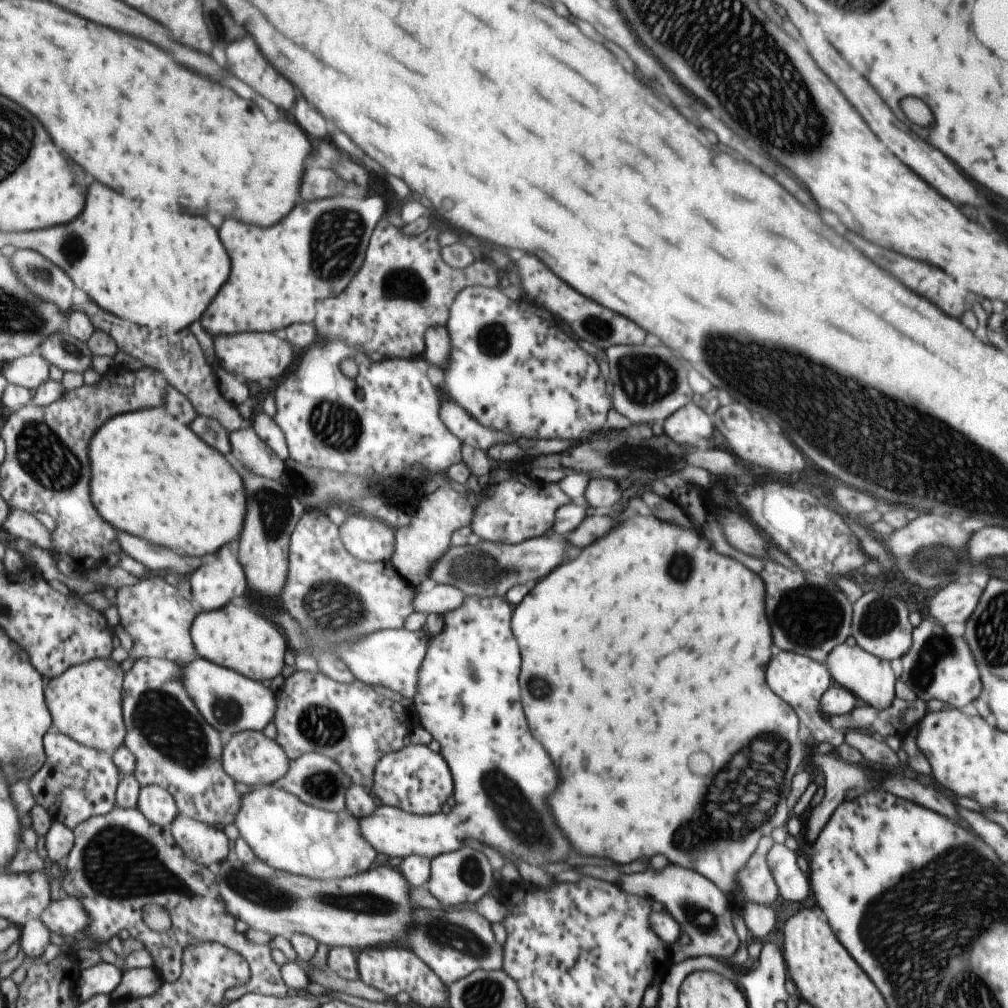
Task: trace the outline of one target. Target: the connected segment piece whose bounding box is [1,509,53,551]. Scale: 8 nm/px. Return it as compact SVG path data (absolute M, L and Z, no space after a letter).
M13 509L7 522L1 527L13 538L23 538L43 550L53 550L53 534L30 511Z

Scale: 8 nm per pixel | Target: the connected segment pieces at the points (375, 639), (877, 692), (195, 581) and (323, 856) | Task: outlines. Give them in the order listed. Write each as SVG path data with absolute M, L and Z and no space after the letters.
M377 630L371 632L355 642L345 642L337 648L343 662L354 672L355 678L373 684L380 688L389 689L401 694L405 700L413 700L415 686L417 686L417 672L425 658L429 636L423 631L401 630Z
M839 644L835 646L830 654L826 655L825 660L827 666L831 666L831 678L835 680L835 684L845 688L847 692L851 692L855 698L861 699L865 704L875 708L875 710L886 709L893 700L893 684L896 677L893 675L889 662L879 659L857 645L847 646L847 644Z
M229 546L221 548L217 552L215 560L199 566L191 574L189 582L191 582L191 590L193 590L193 596L190 596L190 599L200 608L200 612L213 612L213 610L225 608L229 603L244 603L249 594L247 572L239 557L235 556L235 552Z
M271 785L254 786L247 794L243 794L241 810L237 814L235 824L241 832L241 838L249 842L253 848L257 859L268 862L269 866L274 866L279 870L290 872L295 876L306 876L317 880L343 880L361 874L371 868L375 860L375 850L365 842L365 838L359 834L357 817L348 809L342 812L329 812L311 806L305 801L299 800L295 794L275 788Z

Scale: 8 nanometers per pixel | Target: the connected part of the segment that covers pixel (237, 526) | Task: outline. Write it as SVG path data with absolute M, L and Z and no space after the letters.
M156 408L127 412L105 422L91 440L91 498L102 514L119 531L145 538L159 548L177 554L205 556L239 538L243 520L247 518L245 486L235 466L193 432L183 413Z

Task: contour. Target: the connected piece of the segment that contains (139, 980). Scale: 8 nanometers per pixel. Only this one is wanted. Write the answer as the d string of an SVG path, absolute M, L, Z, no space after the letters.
M154 966L127 969L117 994L121 998L139 1000L145 996L153 996L161 988L162 983L161 975Z

